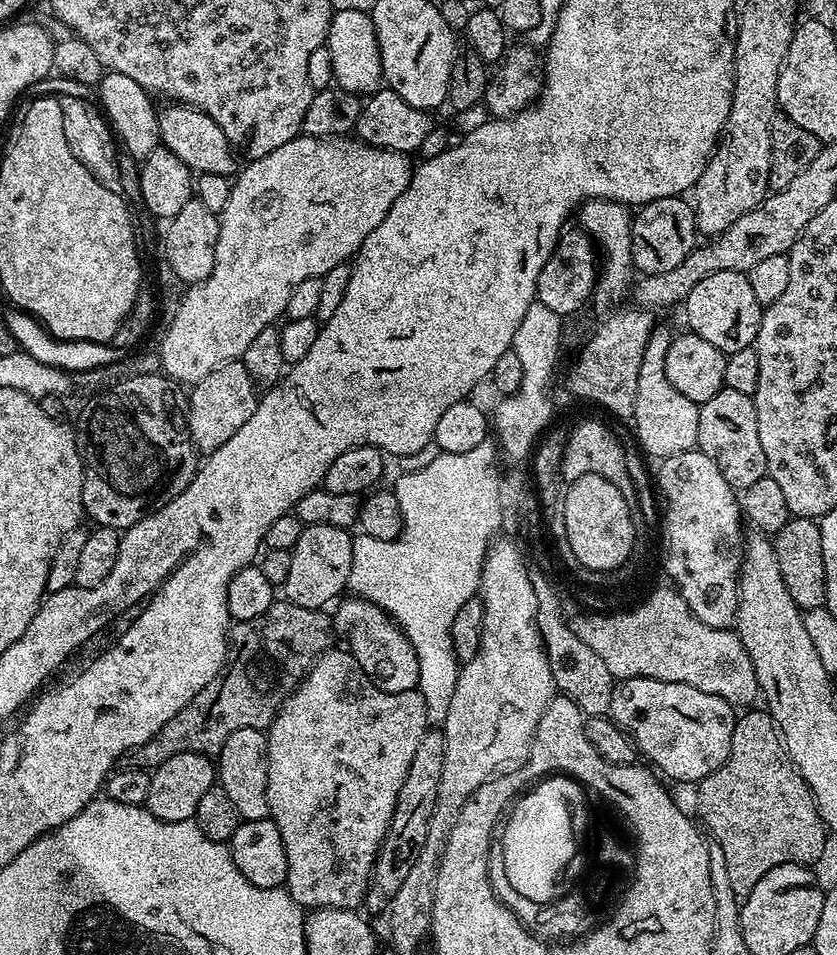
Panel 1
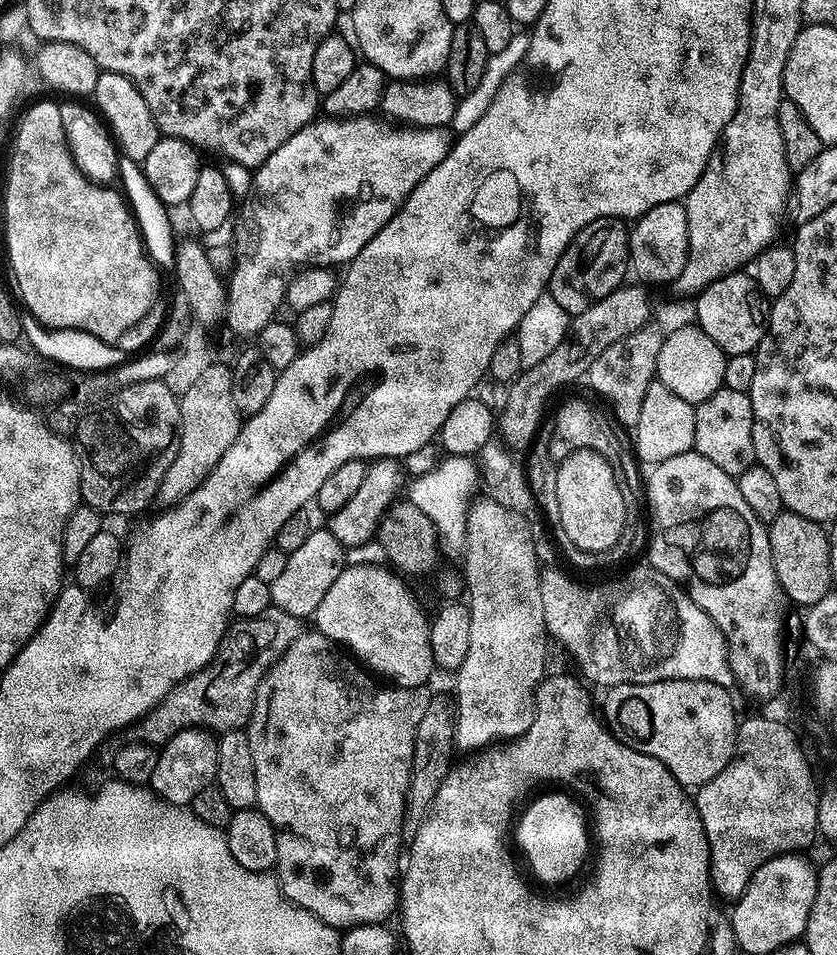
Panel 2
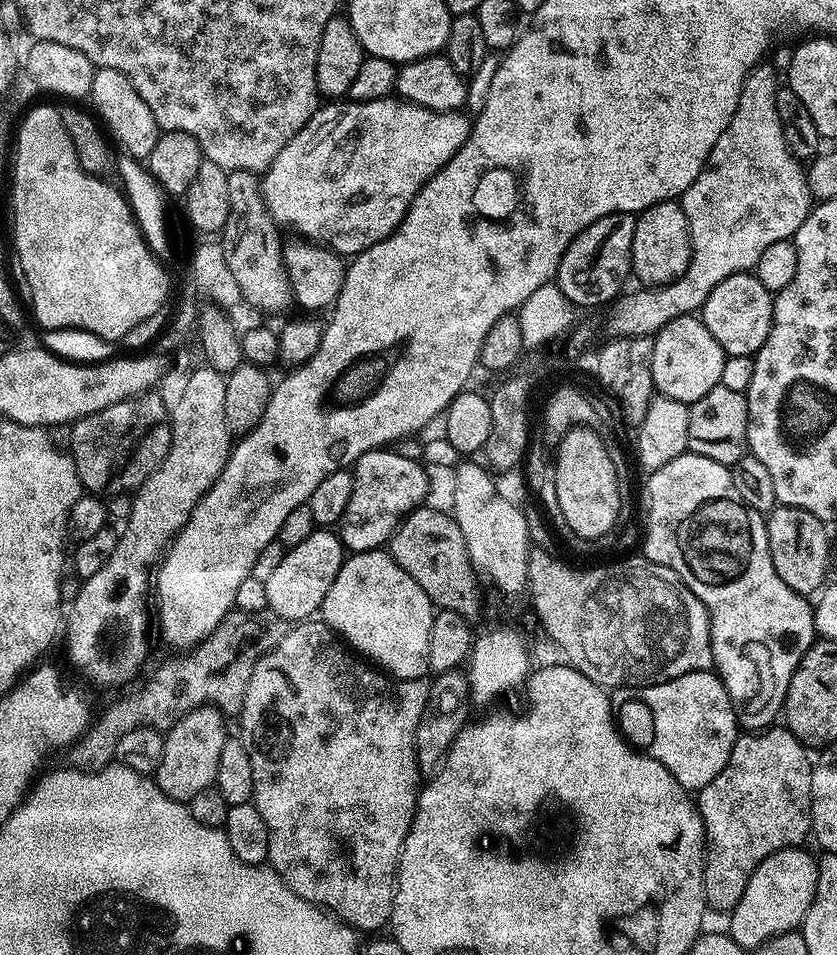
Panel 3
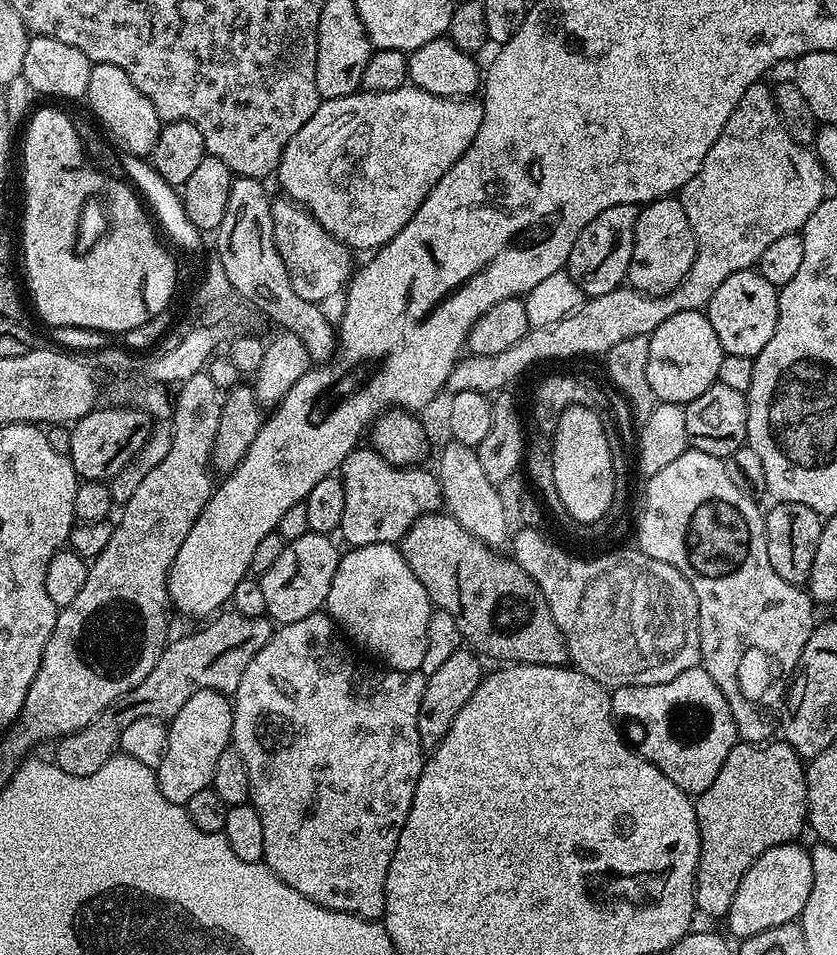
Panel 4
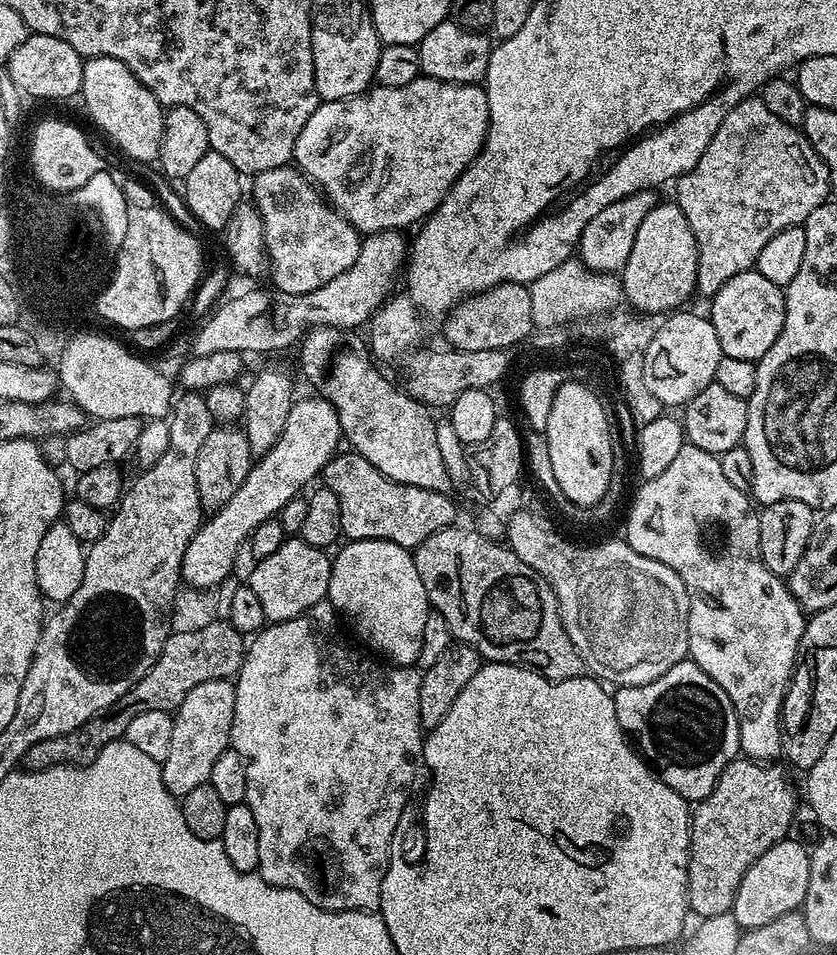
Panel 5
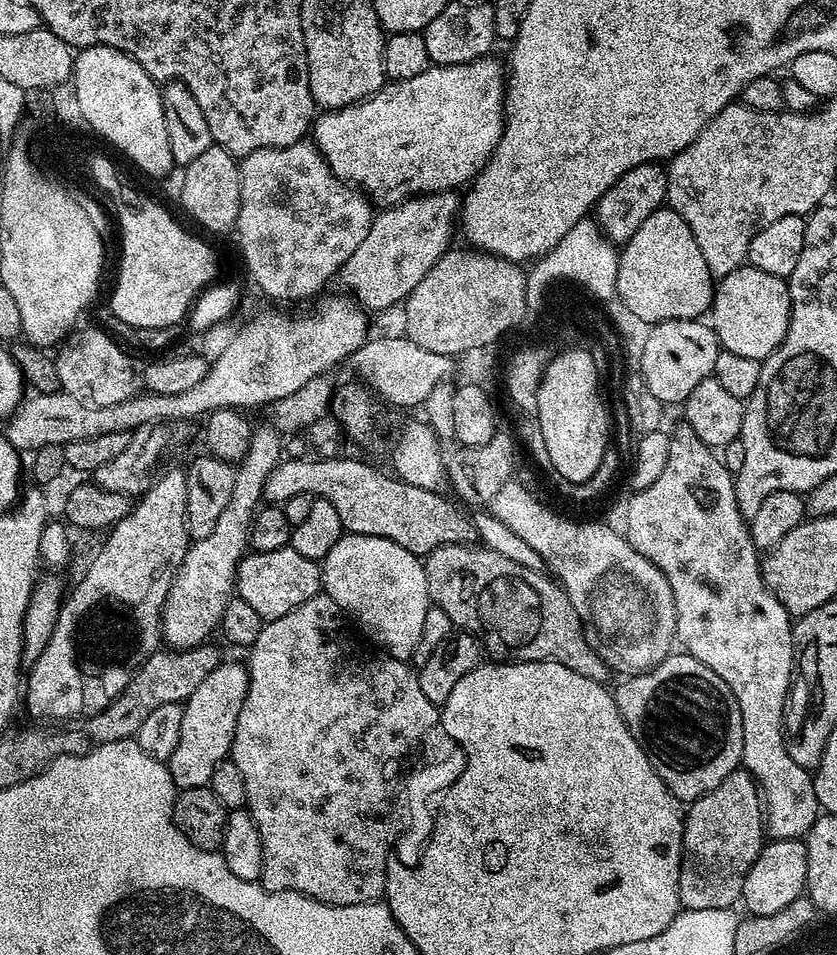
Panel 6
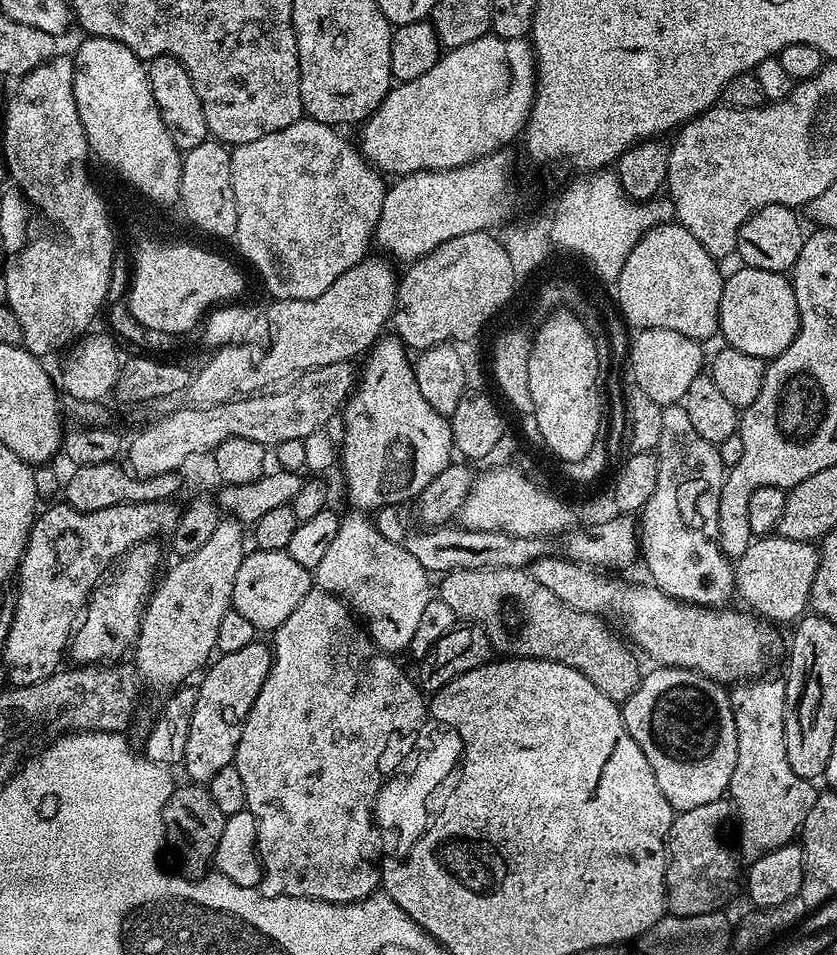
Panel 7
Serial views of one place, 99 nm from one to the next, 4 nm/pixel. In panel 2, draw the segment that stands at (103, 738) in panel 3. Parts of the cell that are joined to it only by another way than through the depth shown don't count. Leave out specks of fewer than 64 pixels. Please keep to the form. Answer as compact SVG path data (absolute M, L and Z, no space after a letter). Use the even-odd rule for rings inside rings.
M270 607L259 618L240 618L229 623L228 631L224 634L224 641L220 643L218 658L211 664L207 664L201 672L196 672L189 680L178 684L164 701L148 713L143 720L135 725L143 743L153 746L163 746L170 742L176 734L187 728L207 730L213 734L235 732L243 729L252 718L252 711L256 706L256 695L264 676L275 666L280 655L286 651L299 636L306 631L301 617L294 614L286 614L286 610L278 607Z

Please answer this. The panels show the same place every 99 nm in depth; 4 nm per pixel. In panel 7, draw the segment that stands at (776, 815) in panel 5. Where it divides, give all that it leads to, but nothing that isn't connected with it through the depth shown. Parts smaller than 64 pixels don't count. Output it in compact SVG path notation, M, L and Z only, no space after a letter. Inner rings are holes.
M721 798L706 802L704 806L694 806L694 810L676 812L672 829L668 835L668 869L666 870L667 911L673 916L690 917L705 915L723 909L732 887L736 884L736 860L738 856L720 841L720 823L730 816L730 804L727 799Z

